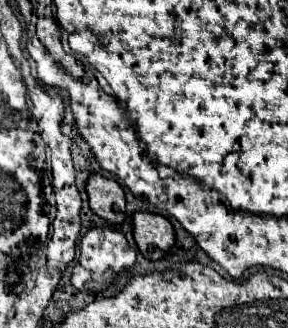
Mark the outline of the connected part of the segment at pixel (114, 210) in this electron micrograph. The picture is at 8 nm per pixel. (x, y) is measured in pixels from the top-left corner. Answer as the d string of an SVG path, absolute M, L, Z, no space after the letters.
M90 176L88 184L88 198L90 208L94 214L104 218L108 224L122 224L126 214L122 208L126 208L124 190L116 180L106 180L102 176Z

